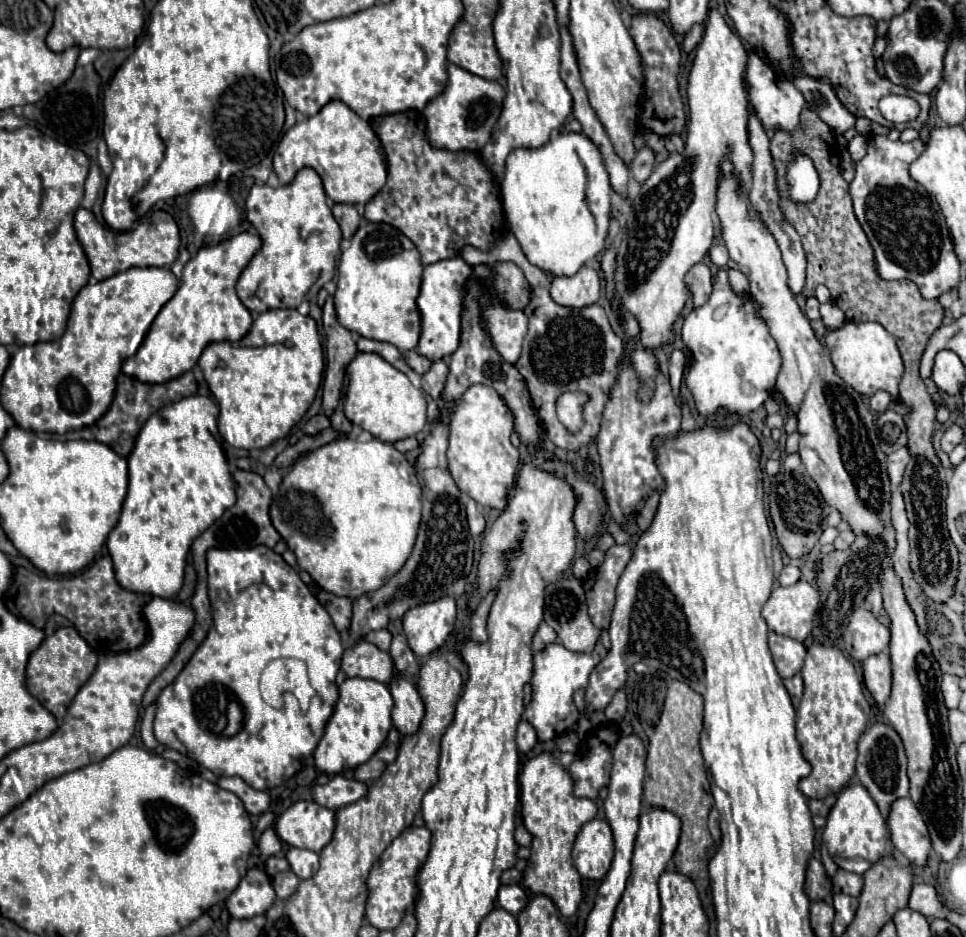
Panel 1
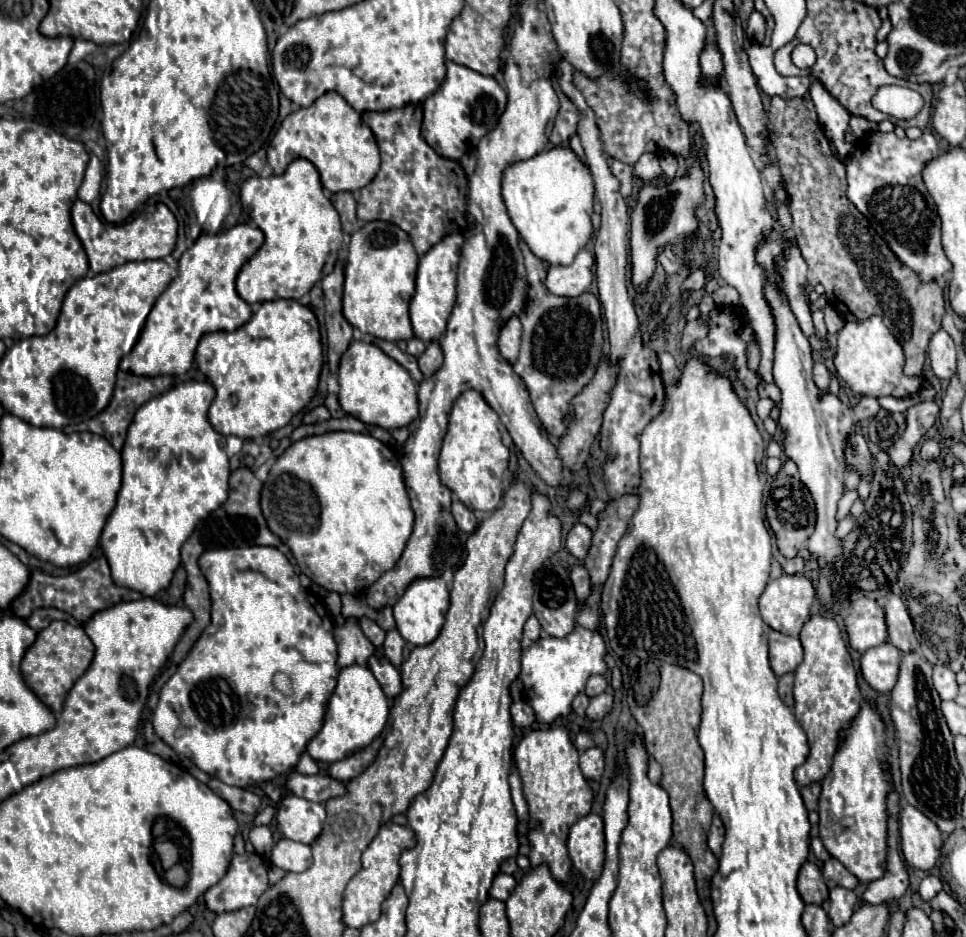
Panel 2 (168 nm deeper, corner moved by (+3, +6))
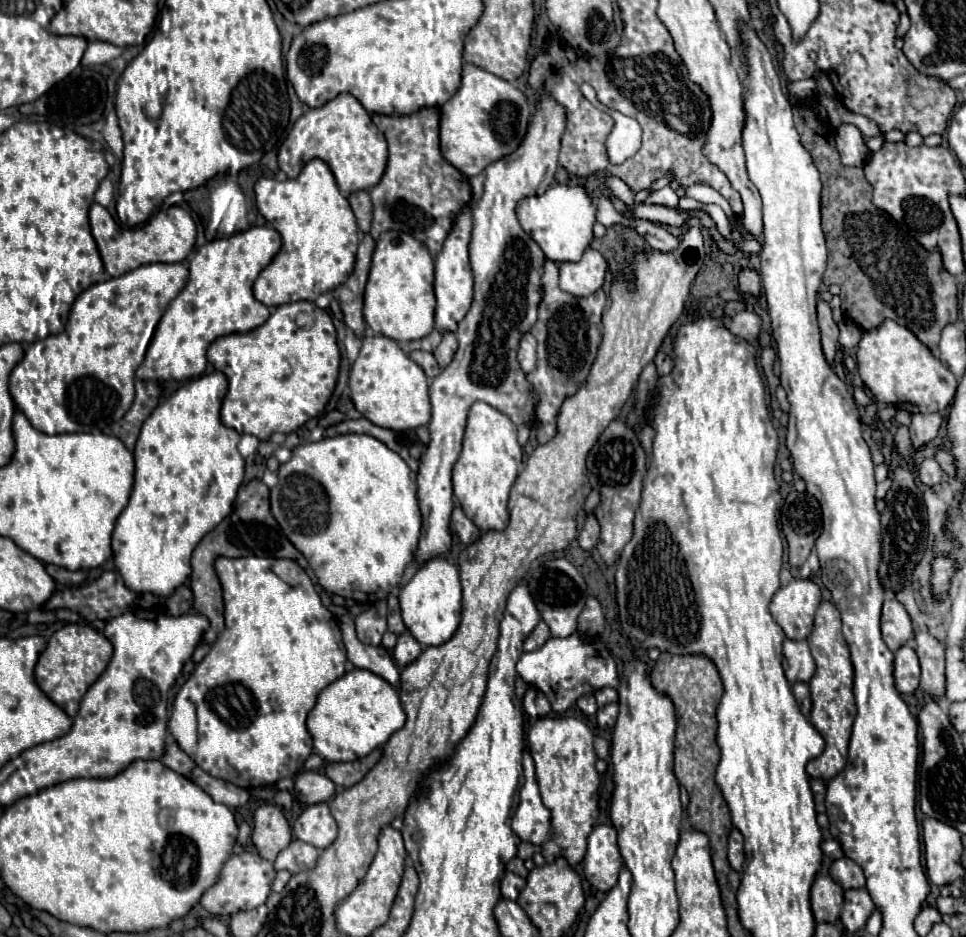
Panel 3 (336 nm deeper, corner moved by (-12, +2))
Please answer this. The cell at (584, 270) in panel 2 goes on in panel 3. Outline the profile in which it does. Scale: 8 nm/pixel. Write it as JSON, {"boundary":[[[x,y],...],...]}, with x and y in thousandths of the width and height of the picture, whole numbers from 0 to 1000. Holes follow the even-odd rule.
{"boundary":[[[608,266],[601,279],[583,281],[579,285],[579,306],[595,317],[606,317],[622,308],[626,300],[628,279],[616,266]]]}

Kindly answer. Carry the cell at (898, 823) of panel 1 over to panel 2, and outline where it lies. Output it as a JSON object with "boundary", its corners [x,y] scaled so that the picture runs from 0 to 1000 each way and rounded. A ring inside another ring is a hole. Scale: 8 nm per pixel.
{"boundary":[[[938,859],[932,868],[932,898],[938,921],[952,930],[963,930],[969,923],[977,902],[969,878],[944,859]]]}

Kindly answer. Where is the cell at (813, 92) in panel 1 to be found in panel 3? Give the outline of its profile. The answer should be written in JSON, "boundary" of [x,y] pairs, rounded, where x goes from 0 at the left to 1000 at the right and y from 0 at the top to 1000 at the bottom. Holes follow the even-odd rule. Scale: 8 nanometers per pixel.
{"boundary":[[[873,131],[866,136],[866,161],[871,165],[873,176],[883,176],[883,178],[893,178],[902,165],[898,159],[891,140],[885,133]]]}

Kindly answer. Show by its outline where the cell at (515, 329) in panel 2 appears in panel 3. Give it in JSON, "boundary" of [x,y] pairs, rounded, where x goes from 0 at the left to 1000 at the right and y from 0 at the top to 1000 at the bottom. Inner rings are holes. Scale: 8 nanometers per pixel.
{"boundary":[[[543,355],[537,366],[537,375],[535,375],[537,390],[543,398],[550,398],[554,394],[554,370],[556,370],[554,360],[550,355]]]}

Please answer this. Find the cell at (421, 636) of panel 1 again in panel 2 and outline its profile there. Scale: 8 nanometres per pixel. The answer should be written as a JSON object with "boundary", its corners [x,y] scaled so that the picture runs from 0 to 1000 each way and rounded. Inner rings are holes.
{"boundary":[[[435,616],[420,626],[416,637],[408,646],[410,671],[427,688],[443,688],[453,680],[458,671],[464,646],[466,646],[466,637],[464,637],[464,626],[460,618],[458,616]]]}

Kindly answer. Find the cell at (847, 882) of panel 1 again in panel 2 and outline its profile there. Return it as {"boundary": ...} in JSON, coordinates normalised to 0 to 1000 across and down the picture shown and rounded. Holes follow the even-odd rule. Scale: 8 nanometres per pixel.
{"boundary":[[[857,917],[851,925],[851,934],[853,934],[853,940],[855,945],[861,949],[861,947],[876,947],[876,949],[884,949],[888,938],[865,917]]]}

